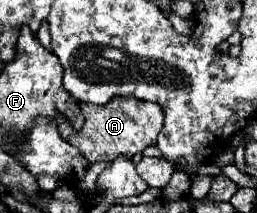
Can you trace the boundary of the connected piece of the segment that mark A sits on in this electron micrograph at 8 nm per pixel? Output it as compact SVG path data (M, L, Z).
M116 97L114 101L110 101L104 107L98 105L82 105L82 113L86 117L86 123L80 131L74 131L74 127L70 123L62 119L58 119L58 129L60 135L74 145L80 153L84 153L84 157L90 163L100 163L100 161L114 161L116 157L134 157L136 153L142 153L148 145L156 145L156 137L162 131L164 125L164 111L160 105L156 103L146 103L140 99L124 99L124 97Z

